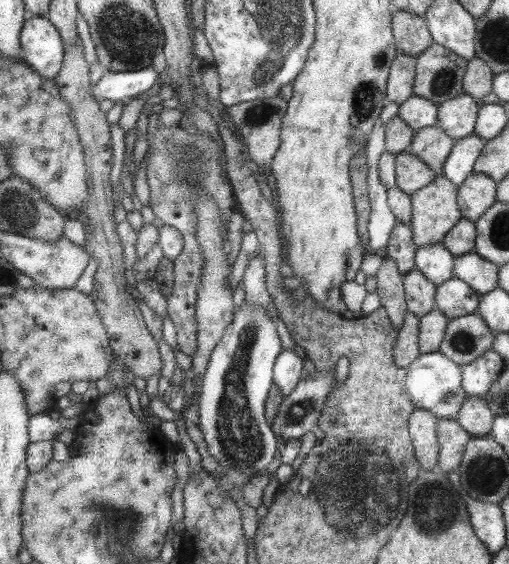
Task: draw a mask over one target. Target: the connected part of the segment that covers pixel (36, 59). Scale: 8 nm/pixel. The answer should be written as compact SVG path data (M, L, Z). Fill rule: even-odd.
M35 16L23 24L20 40L22 44L20 60L31 65L40 76L54 79L62 70L64 60L65 42L59 29L47 17Z

